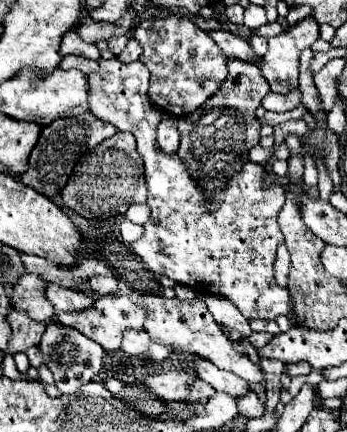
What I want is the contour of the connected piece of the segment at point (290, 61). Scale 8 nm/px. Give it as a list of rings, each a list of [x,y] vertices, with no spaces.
[[[301,20],[287,32],[267,40],[269,48],[263,56],[261,72],[273,92],[285,94],[297,86],[299,54],[319,38],[319,24],[315,20]]]

